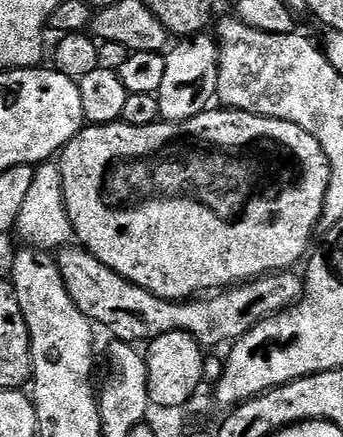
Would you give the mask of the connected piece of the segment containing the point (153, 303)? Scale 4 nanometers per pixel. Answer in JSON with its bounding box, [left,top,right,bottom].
[56,245,304,349]

